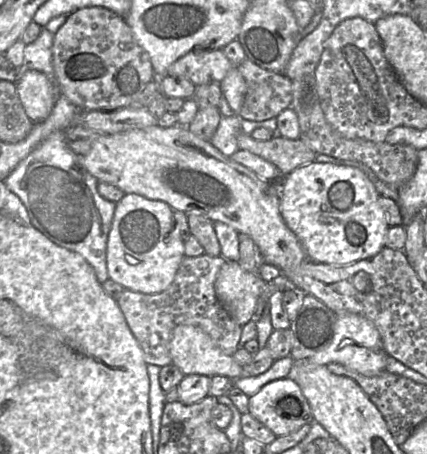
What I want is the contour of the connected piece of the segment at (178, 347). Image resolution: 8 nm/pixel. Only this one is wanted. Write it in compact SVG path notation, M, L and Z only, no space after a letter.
M177 325L169 344L172 364L184 375L226 376L232 380L244 375L243 367L215 345L197 326Z

